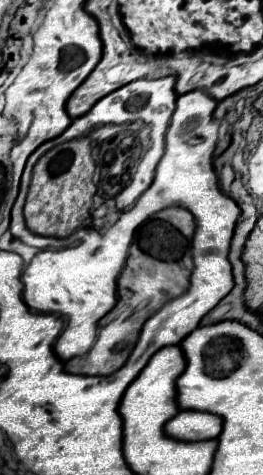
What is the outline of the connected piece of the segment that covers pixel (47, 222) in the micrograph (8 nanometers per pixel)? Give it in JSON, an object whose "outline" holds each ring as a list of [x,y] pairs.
{"outline":[[[78,137],[66,141],[54,149],[50,149],[40,161],[34,165],[32,183],[28,191],[28,199],[24,205],[26,225],[36,235],[46,237],[68,237],[78,229],[88,217],[92,207],[92,197],[96,187],[92,183],[96,163],[90,153],[90,139]]]}

